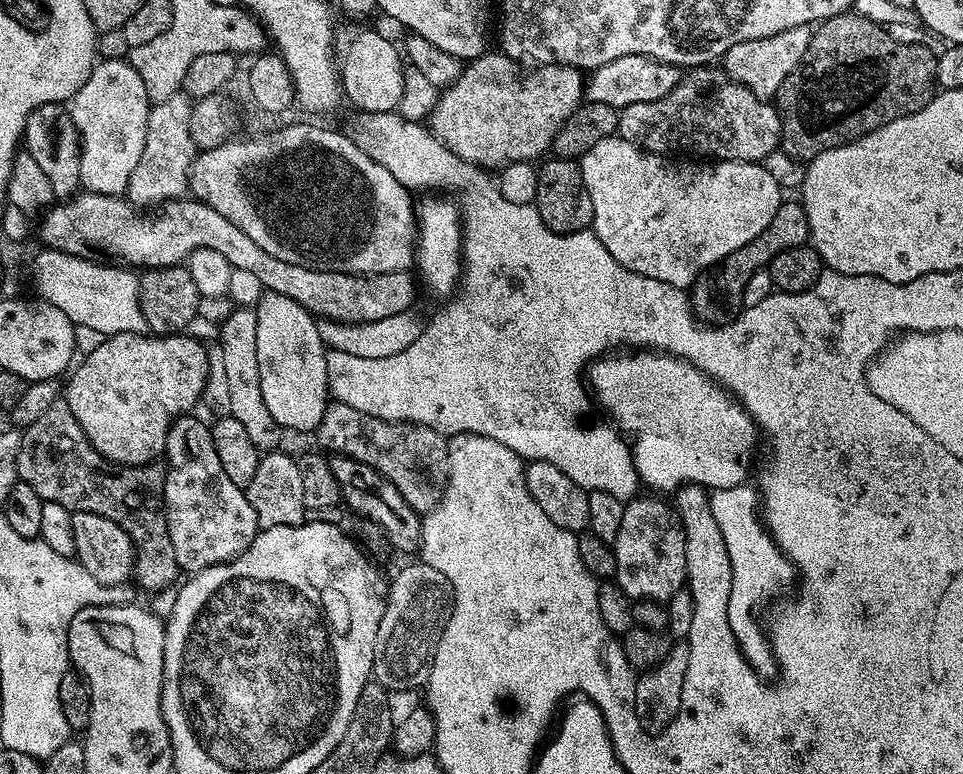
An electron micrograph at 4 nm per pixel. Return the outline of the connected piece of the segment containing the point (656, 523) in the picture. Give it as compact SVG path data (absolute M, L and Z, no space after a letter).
M641 495L624 505L622 526L611 545L616 563L614 583L629 600L667 602L686 584L686 534L681 513L667 504L667 499Z

